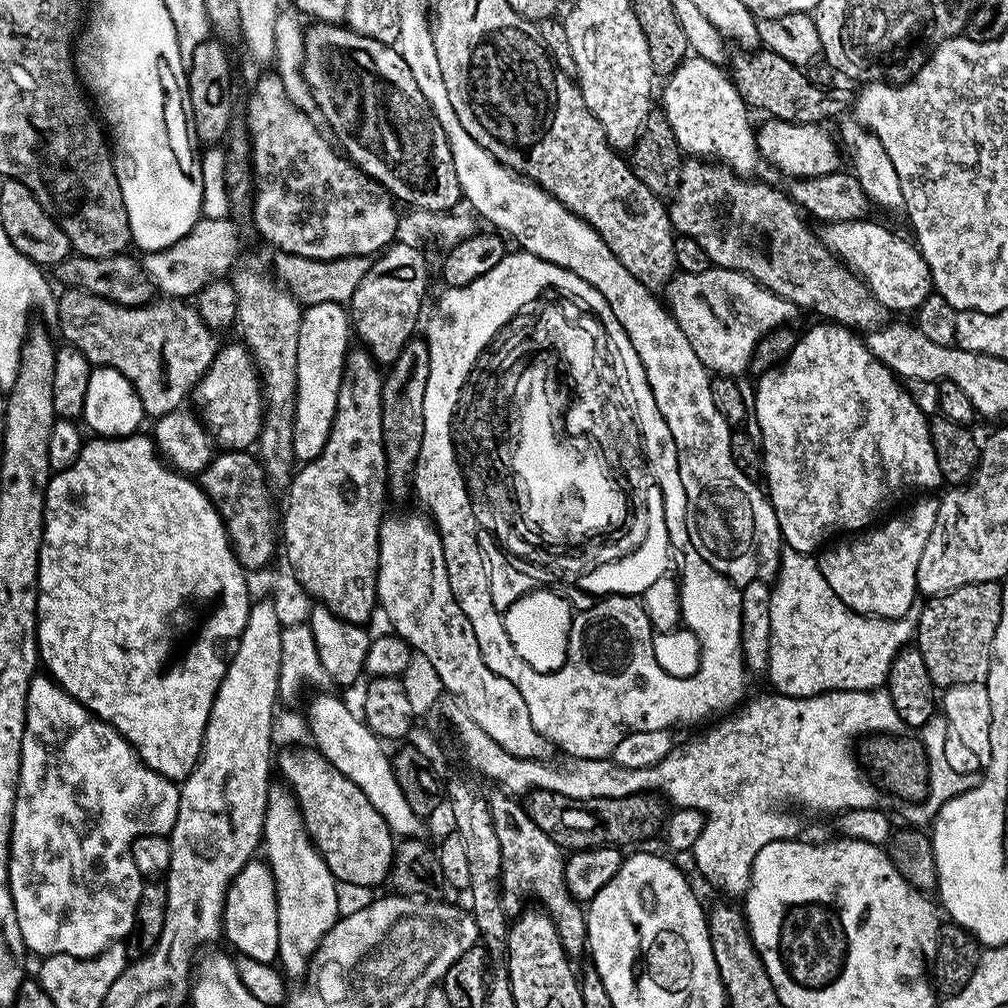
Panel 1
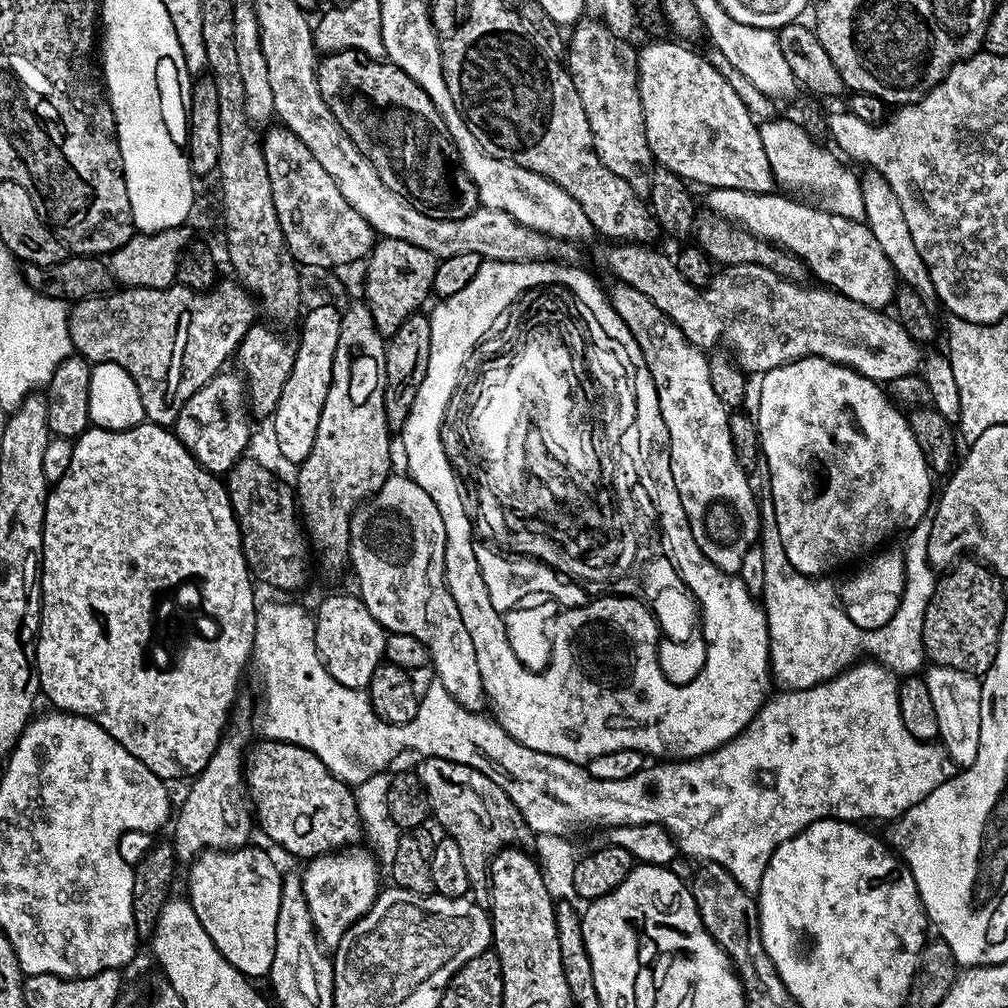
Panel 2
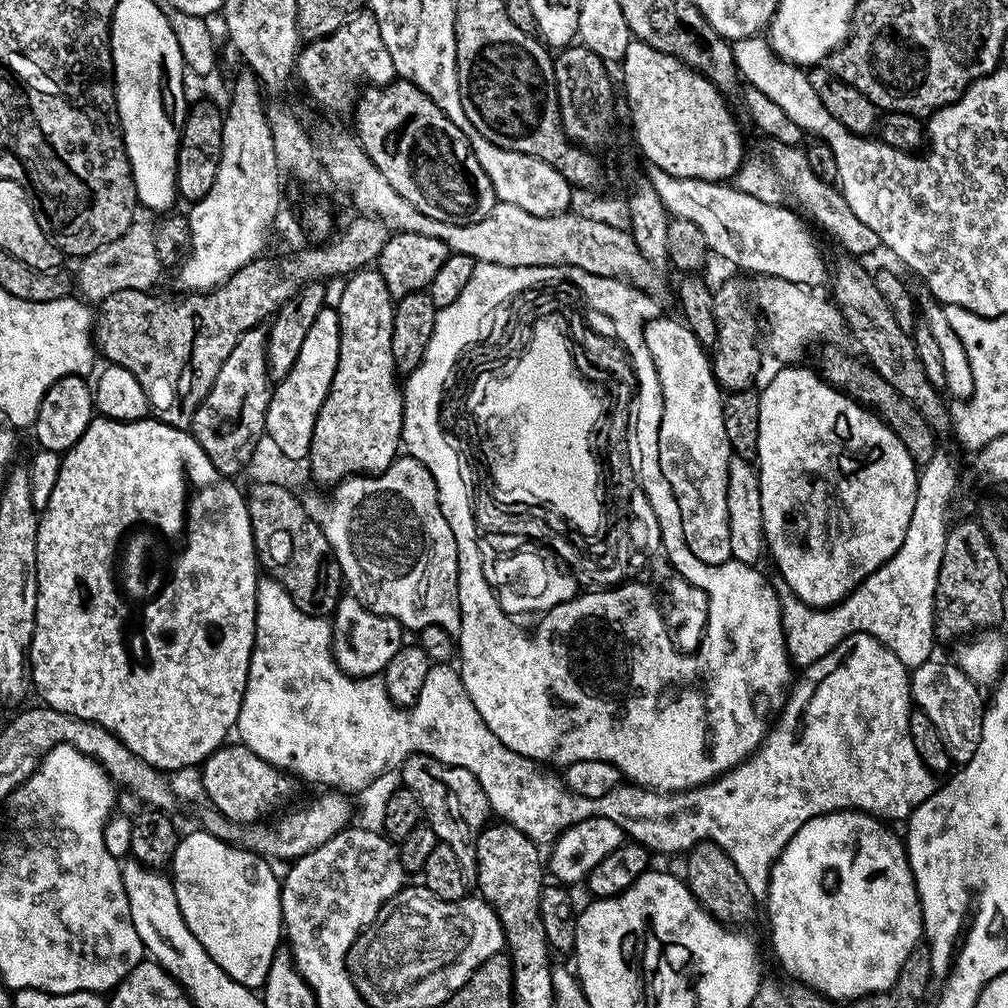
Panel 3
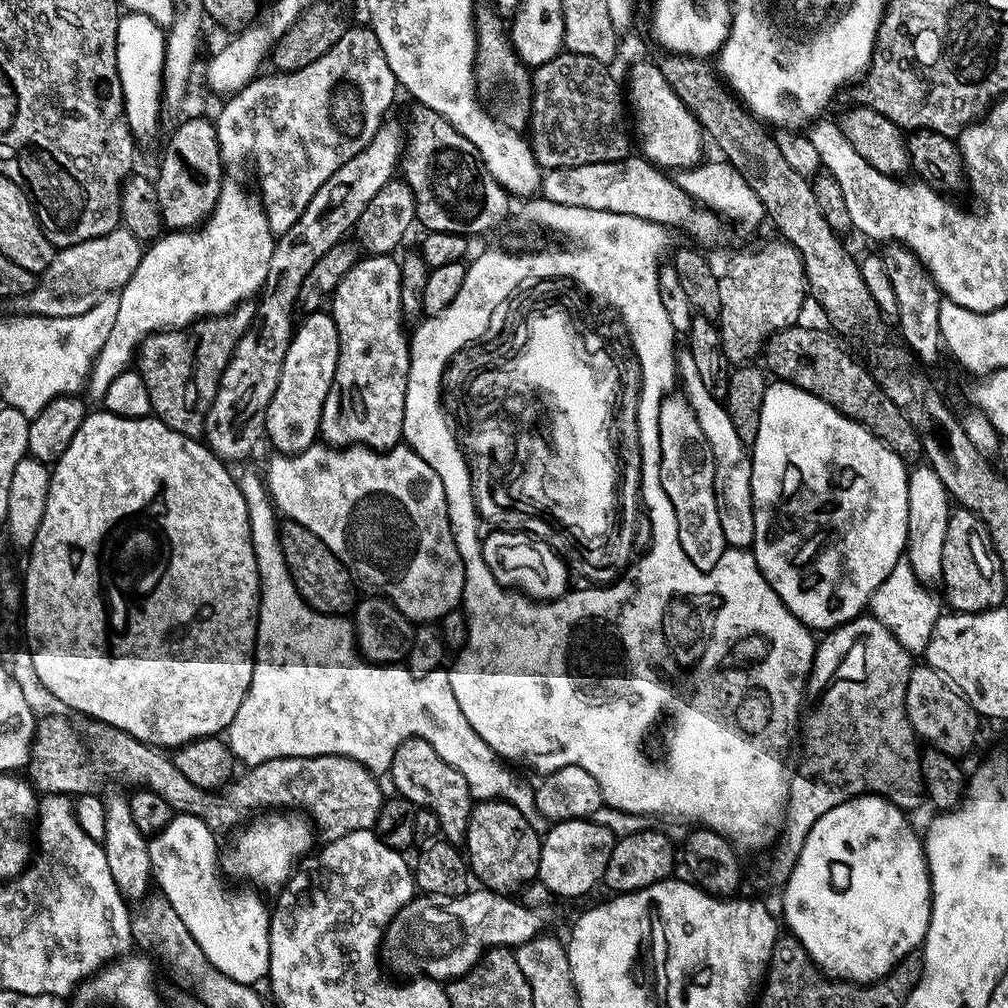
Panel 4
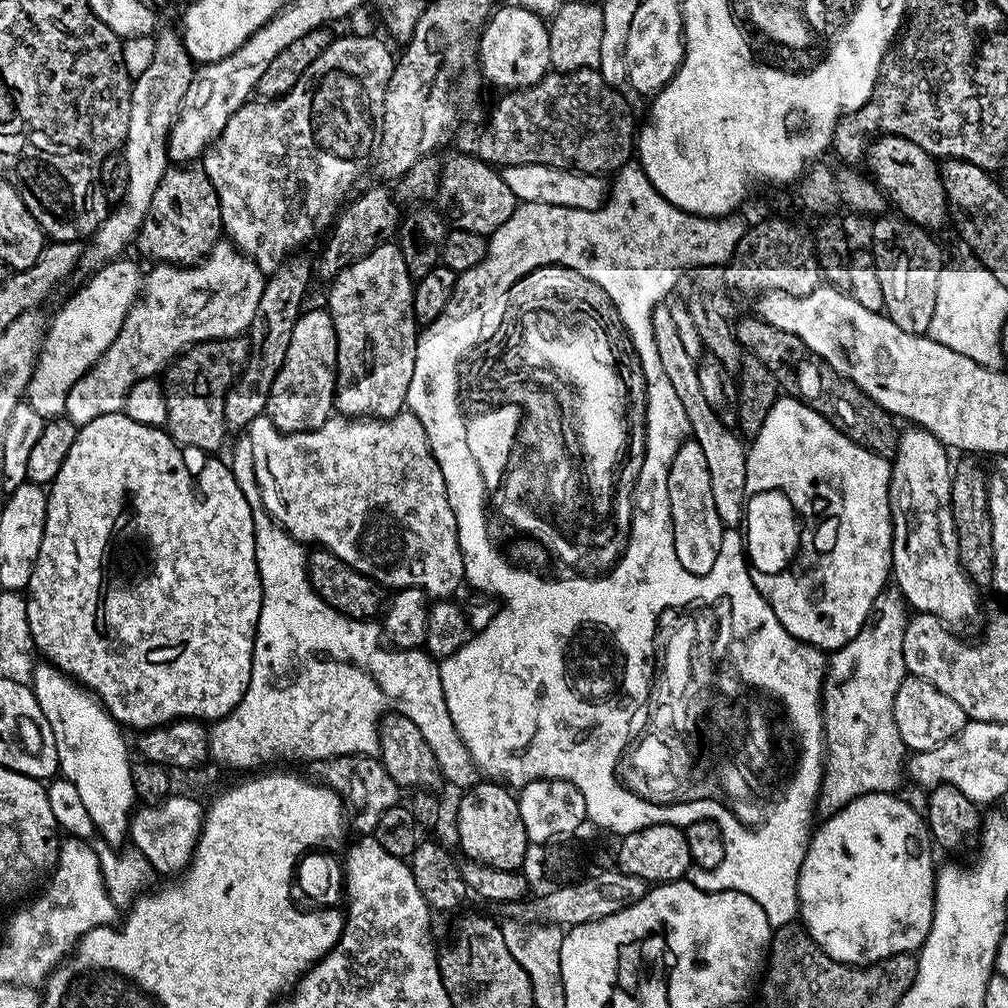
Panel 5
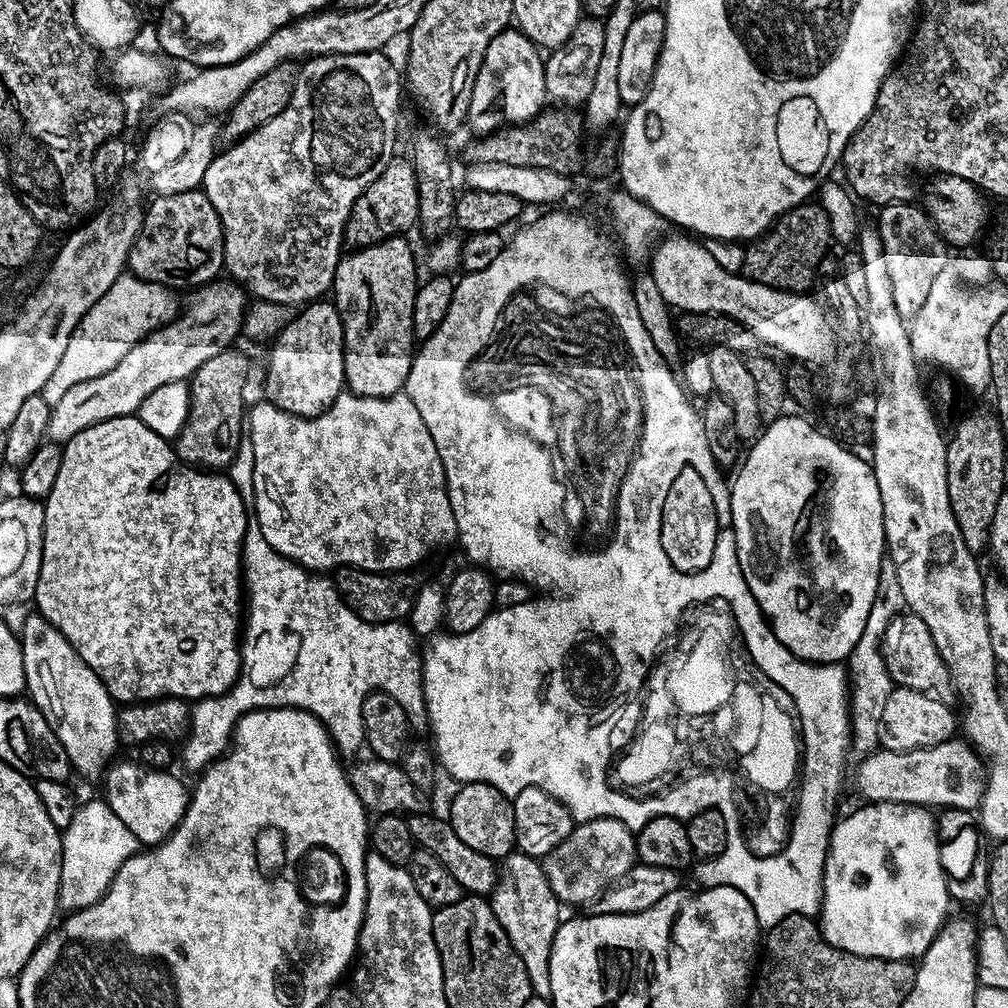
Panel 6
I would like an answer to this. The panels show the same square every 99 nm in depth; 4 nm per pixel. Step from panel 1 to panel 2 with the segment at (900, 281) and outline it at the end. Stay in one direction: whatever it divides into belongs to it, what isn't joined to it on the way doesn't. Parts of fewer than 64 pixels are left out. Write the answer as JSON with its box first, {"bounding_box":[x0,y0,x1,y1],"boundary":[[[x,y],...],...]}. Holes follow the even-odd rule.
{"bounding_box":[707,188,898,310],"boundary":[[[714,188],[707,193],[708,204],[713,213],[721,220],[730,220],[733,224],[753,232],[760,240],[768,240],[777,248],[792,253],[804,263],[805,269],[817,276],[821,285],[827,286],[831,291],[840,292],[854,302],[862,302],[862,306],[884,310],[893,303],[898,291],[898,277],[891,266],[889,258],[882,252],[882,247],[874,238],[874,234],[866,223],[852,221],[850,218],[840,217],[825,210],[823,207],[811,208],[800,200],[791,200],[791,195],[778,196],[775,191],[770,193],[748,193],[746,190]]]}

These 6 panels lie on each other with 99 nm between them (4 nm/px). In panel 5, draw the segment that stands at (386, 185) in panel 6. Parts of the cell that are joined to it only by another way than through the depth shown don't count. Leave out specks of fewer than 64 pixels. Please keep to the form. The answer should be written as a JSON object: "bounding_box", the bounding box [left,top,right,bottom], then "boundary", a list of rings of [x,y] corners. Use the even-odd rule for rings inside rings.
{"bounding_box":[318,188,402,282],"boundary":[[[368,188],[340,217],[332,228],[332,237],[324,244],[324,253],[320,256],[318,276],[324,282],[331,281],[332,277],[348,265],[366,258],[380,244],[389,243],[397,235],[402,223],[401,205],[395,195],[384,188]]]}

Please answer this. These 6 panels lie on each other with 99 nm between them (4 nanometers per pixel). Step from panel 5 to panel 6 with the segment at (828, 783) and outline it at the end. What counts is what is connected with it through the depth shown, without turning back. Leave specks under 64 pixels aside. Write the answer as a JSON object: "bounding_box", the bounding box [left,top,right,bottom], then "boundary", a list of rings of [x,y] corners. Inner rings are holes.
{"bounding_box":[846,558,906,754],"boundary":[[[891,558],[885,559],[880,567],[878,590],[874,594],[874,606],[870,606],[870,614],[866,618],[866,630],[862,630],[862,638],[848,655],[846,671],[850,681],[850,719],[852,721],[852,734],[850,748],[853,753],[869,754],[877,751],[880,743],[879,726],[882,710],[885,709],[886,700],[894,689],[890,674],[886,670],[884,655],[880,645],[884,642],[884,635],[895,616],[905,611],[906,605],[902,586],[898,583],[898,570],[894,570]]]}

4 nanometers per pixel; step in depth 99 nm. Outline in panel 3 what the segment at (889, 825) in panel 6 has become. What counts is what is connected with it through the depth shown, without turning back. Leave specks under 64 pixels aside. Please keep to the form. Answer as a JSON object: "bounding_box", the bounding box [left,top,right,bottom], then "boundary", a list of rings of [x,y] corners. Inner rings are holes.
{"bounding_box":[766,812,924,1002],"boundary":[[[831,812],[819,816],[806,822],[802,830],[798,830],[798,834],[790,838],[790,842],[776,859],[776,865],[772,867],[772,881],[766,901],[766,908],[776,908],[776,912],[766,912],[766,922],[772,927],[772,948],[791,979],[816,992],[823,992],[830,1000],[847,1002],[856,1000],[859,996],[873,996],[875,992],[884,992],[894,986],[906,958],[910,958],[910,950],[914,950],[924,936],[924,915],[920,913],[920,895],[916,892],[916,880],[908,865],[908,849],[905,841],[901,837],[899,840],[888,828],[891,827],[885,821],[867,812]]]}

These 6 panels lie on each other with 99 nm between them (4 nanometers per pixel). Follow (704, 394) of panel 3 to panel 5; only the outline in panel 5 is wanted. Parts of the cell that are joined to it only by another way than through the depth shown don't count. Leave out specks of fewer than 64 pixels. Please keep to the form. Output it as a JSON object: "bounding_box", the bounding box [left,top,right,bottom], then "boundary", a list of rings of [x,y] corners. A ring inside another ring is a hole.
{"bounding_box":[667,438,726,576],"boundary":[[[693,438],[685,439],[680,445],[678,454],[674,454],[670,474],[668,475],[667,490],[670,494],[670,511],[675,512],[678,517],[708,516],[710,519],[700,520],[696,524],[698,531],[705,532],[704,544],[692,540],[688,544],[688,548],[692,552],[683,553],[680,556],[680,564],[686,566],[686,570],[690,570],[690,574],[695,576],[710,574],[710,570],[720,553],[720,543],[724,537],[726,527],[722,521],[712,518],[715,517],[715,508],[713,495],[710,492],[710,475],[706,466],[706,457],[698,442]]]}

